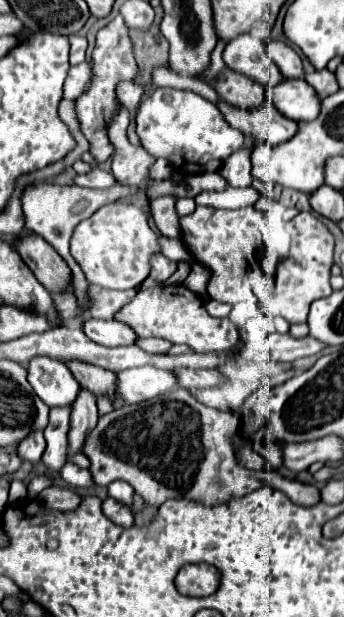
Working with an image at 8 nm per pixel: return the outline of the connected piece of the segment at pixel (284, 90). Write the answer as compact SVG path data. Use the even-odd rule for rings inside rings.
M286 80L280 88L266 90L268 100L294 122L312 122L320 114L320 98L304 80Z

